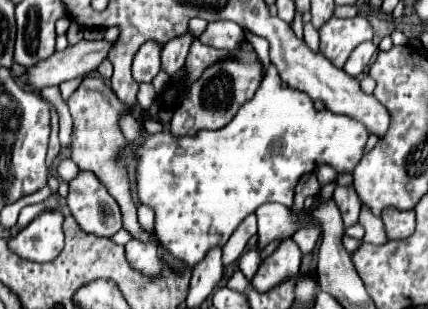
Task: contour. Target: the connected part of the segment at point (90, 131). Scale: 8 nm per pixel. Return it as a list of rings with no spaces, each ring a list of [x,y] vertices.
[[[90,74],[82,81],[80,89],[76,89],[72,93],[72,97],[68,99],[68,107],[70,107],[72,119],[74,119],[74,133],[72,133],[72,147],[70,147],[72,161],[80,169],[98,175],[100,183],[108,189],[108,193],[120,205],[124,229],[132,235],[132,239],[148,243],[156,233],[154,233],[154,229],[144,229],[138,223],[136,203],[134,203],[132,191],[130,191],[130,175],[128,175],[126,165],[122,163],[126,139],[120,129],[120,117],[124,113],[132,113],[132,111],[110,91],[110,87],[97,74]]]

